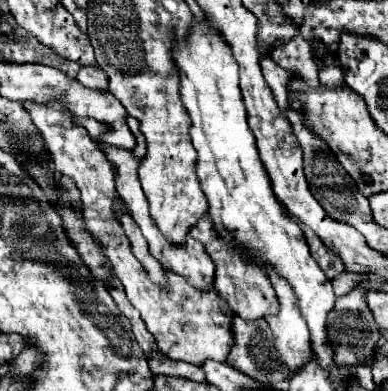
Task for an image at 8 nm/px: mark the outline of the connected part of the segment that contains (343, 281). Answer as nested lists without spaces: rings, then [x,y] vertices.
[[[344,271],[344,273],[340,273],[338,277],[332,279],[332,287],[334,287],[334,293],[336,293],[336,295],[348,293],[348,291],[354,289],[356,285],[358,285],[358,283],[356,283],[356,273]]]

